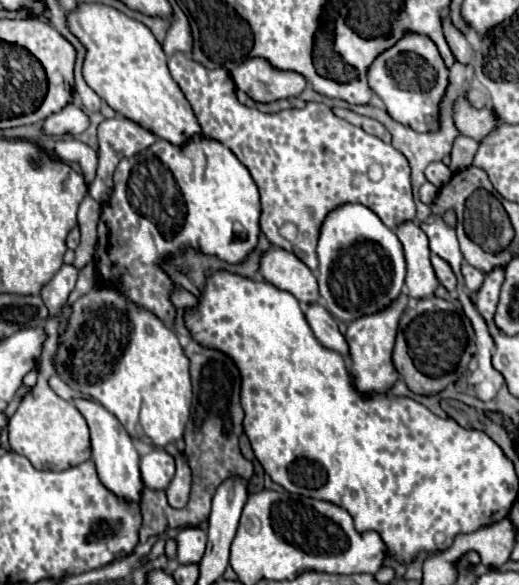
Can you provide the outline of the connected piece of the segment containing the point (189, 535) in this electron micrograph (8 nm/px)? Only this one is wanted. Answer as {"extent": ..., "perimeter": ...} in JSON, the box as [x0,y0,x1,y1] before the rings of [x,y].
{"extent":[176,528,206,564],"perimeter":[[[184,528],[176,536],[178,542],[178,562],[198,564],[206,550],[206,534],[200,528]]]}

